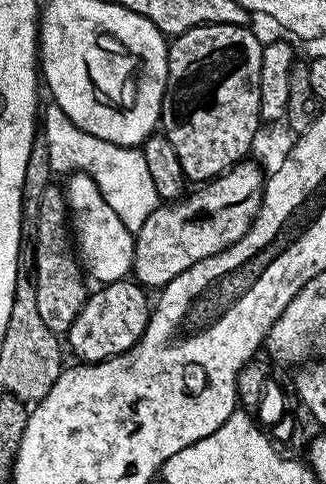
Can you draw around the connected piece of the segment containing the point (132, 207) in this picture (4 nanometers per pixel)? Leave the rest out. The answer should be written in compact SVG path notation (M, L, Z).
M54 102L42 109L41 132L48 143L52 173L83 172L88 175L128 230L132 233L139 232L145 218L149 218L149 214L153 214L153 210L161 203L142 151L139 148L126 148L105 142L93 134L82 132Z

